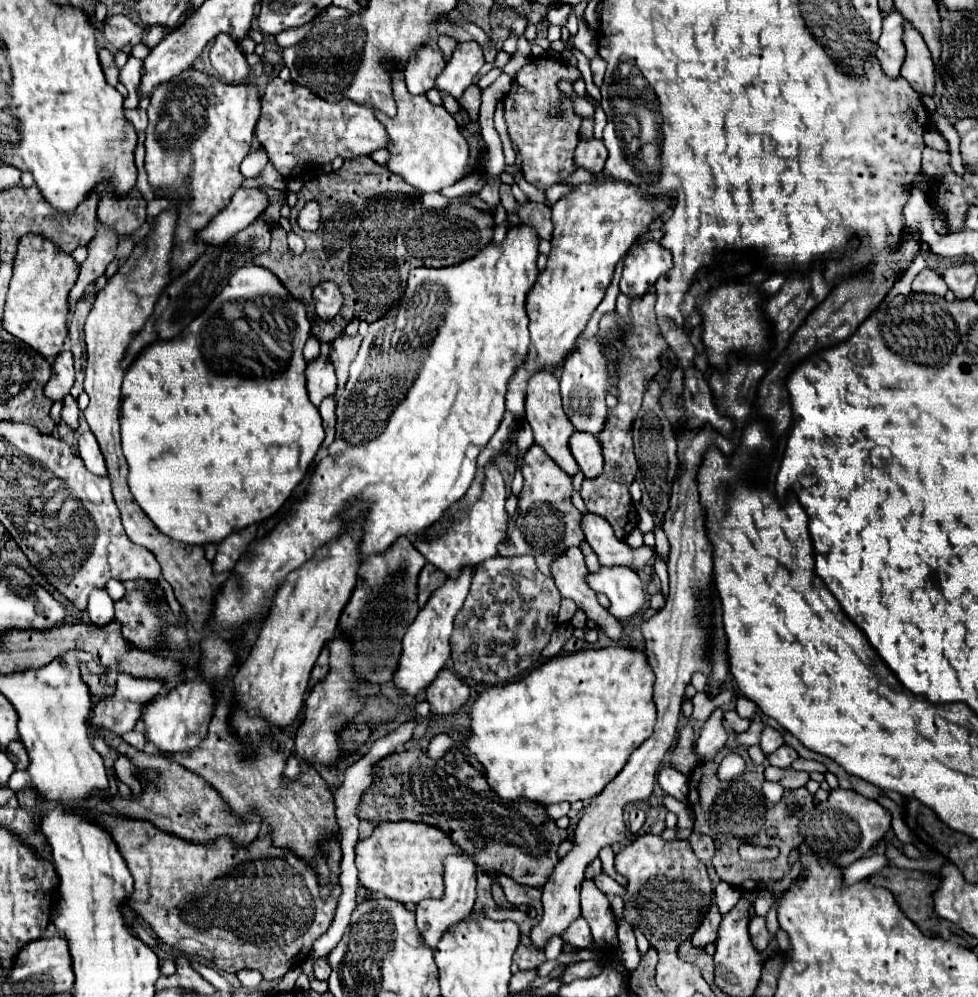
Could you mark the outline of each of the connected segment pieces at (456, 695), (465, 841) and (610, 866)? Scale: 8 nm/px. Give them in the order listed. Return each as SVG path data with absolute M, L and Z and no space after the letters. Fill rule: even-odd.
M445 667L425 689L425 699L431 703L433 713L443 717L449 713L457 713L461 705L469 699L469 693L471 689L465 683L465 679L461 679L457 673Z
M413 747L411 751L391 753L381 759L375 773L383 775L383 779L375 779L363 793L359 819L419 821L443 829L457 847L471 855L477 869L493 879L493 895L501 907L509 907L497 881L501 875L507 875L517 883L543 887L559 863L553 839L565 839L567 831L555 825L555 819L547 815L545 805L499 799L487 787L481 773L463 759L459 759L457 765L449 765L443 757L429 759L421 747ZM469 835L477 835L483 841L483 847L475 847Z
M603 849L603 851L599 853L599 859L603 861L603 873L607 873L607 875L613 877L619 885L623 885L623 883L625 883L625 877L615 871L615 853L613 853L613 849Z

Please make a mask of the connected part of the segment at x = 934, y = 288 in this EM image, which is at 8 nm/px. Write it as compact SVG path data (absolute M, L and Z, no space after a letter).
M925 267L913 281L913 291L919 291L919 293L933 293L933 295L939 295L943 297L947 293L947 285L943 283L943 277L937 269L929 269Z

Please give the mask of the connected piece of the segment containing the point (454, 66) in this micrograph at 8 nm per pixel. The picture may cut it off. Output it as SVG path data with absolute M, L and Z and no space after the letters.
M475 41L459 43L457 49L453 51L451 61L445 65L441 75L437 77L435 87L459 99L465 93L465 89L473 83L473 77L479 73L483 63L485 63L483 51Z

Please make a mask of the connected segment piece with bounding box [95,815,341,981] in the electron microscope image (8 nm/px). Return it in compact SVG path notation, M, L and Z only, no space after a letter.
M95 815L95 819L113 833L135 879L135 891L129 897L129 905L135 913L153 927L161 943L187 955L199 955L227 973L257 969L267 981L281 979L289 969L301 965L309 957L315 939L329 929L335 917L341 889L335 889L331 899L323 903L319 899L315 871L287 849L273 847L267 835L247 849L235 849L229 837L217 839L211 847L203 847L165 833L147 821L117 819L109 815Z

